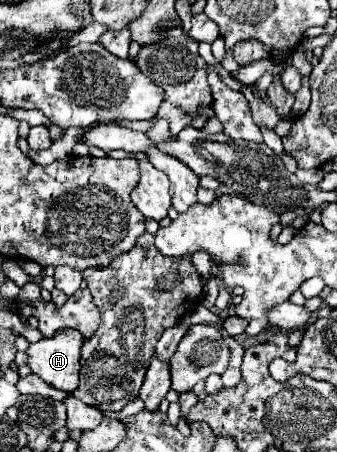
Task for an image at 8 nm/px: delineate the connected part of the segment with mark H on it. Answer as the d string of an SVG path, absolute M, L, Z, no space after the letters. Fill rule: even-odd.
M66 328L54 338L42 338L30 344L26 350L26 364L32 374L40 376L46 384L72 394L78 388L82 342L82 334Z

